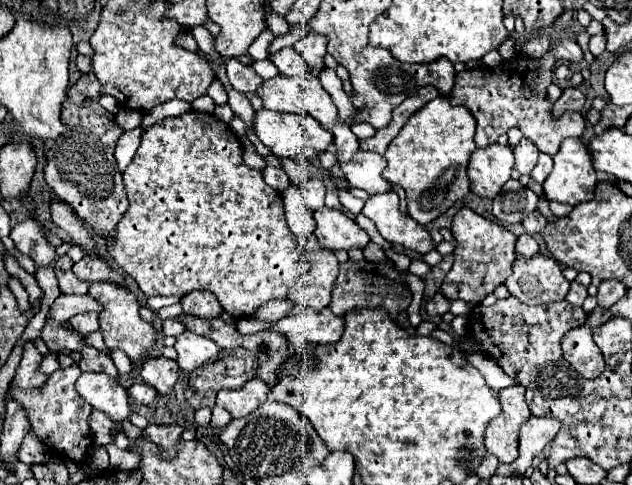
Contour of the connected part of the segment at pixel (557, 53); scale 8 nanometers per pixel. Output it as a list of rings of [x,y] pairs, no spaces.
[[[558,39],[554,49],[548,50],[539,59],[528,59],[524,55],[514,61],[504,61],[498,67],[466,69],[456,73],[456,83],[448,95],[450,105],[464,105],[476,119],[474,141],[478,147],[496,143],[510,127],[520,127],[524,137],[540,147],[540,151],[554,155],[566,137],[580,137],[586,121],[580,113],[564,113],[558,121],[552,121],[552,103],[547,101],[547,88],[552,84],[552,75],[557,60],[578,65],[584,61],[582,47],[574,39]]]

